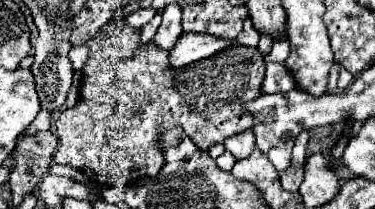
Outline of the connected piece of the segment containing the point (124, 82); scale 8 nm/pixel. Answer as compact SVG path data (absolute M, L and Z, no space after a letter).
M114 18L108 26L102 28L96 38L88 40L88 50L90 54L82 70L82 88L78 102L74 108L66 108L64 112L60 112L54 122L58 136L54 162L84 172L98 188L132 184L138 176L156 176L164 166L158 138L158 128L164 122L180 124L190 140L198 146L198 150L208 150L214 144L222 144L232 134L236 136L240 132L252 130L254 126L254 116L250 112L244 112L242 106L262 94L266 62L264 54L258 48L242 44L228 46L228 50L224 48L210 58L176 70L166 64L164 50L158 50L150 42L140 44L138 32L128 26L126 18Z

